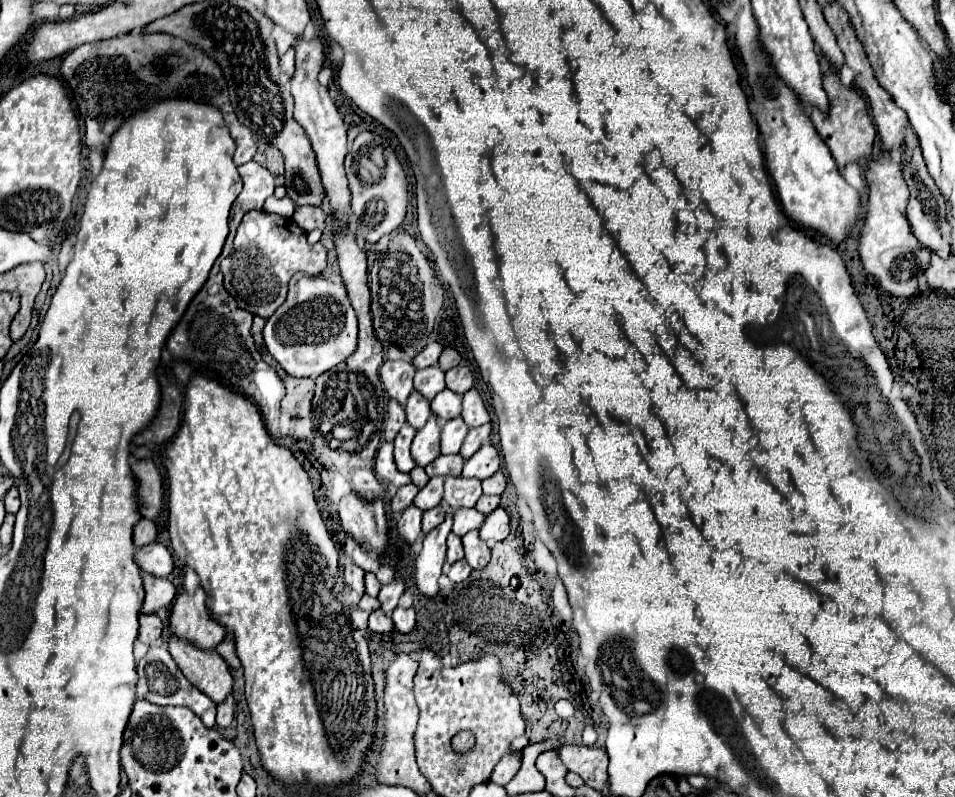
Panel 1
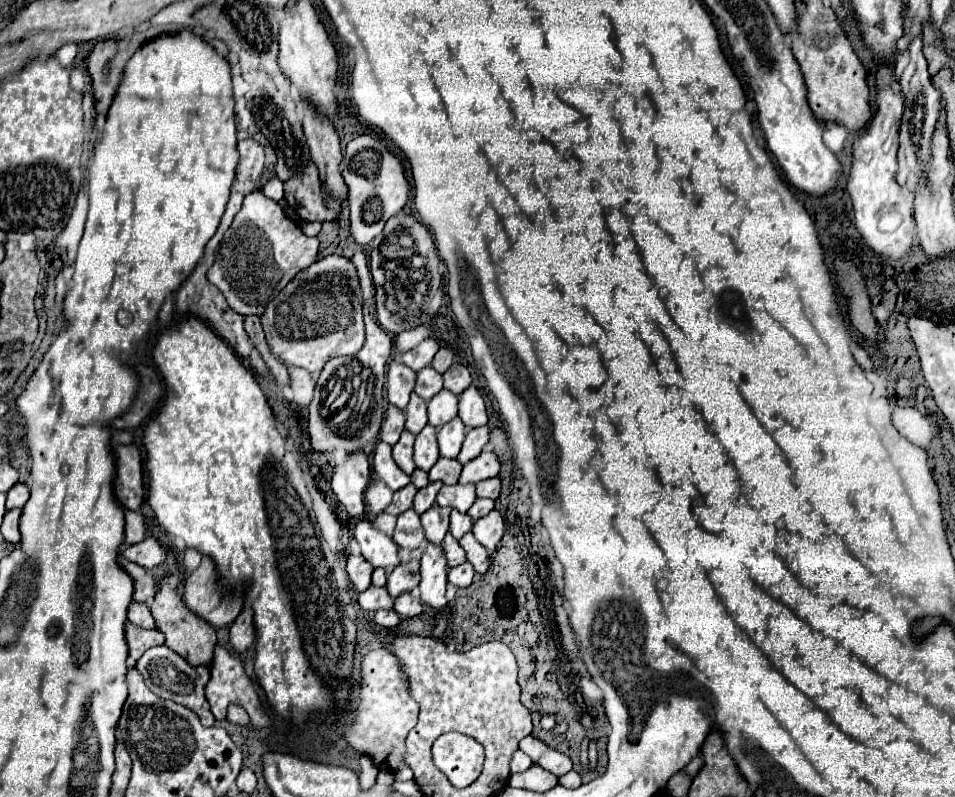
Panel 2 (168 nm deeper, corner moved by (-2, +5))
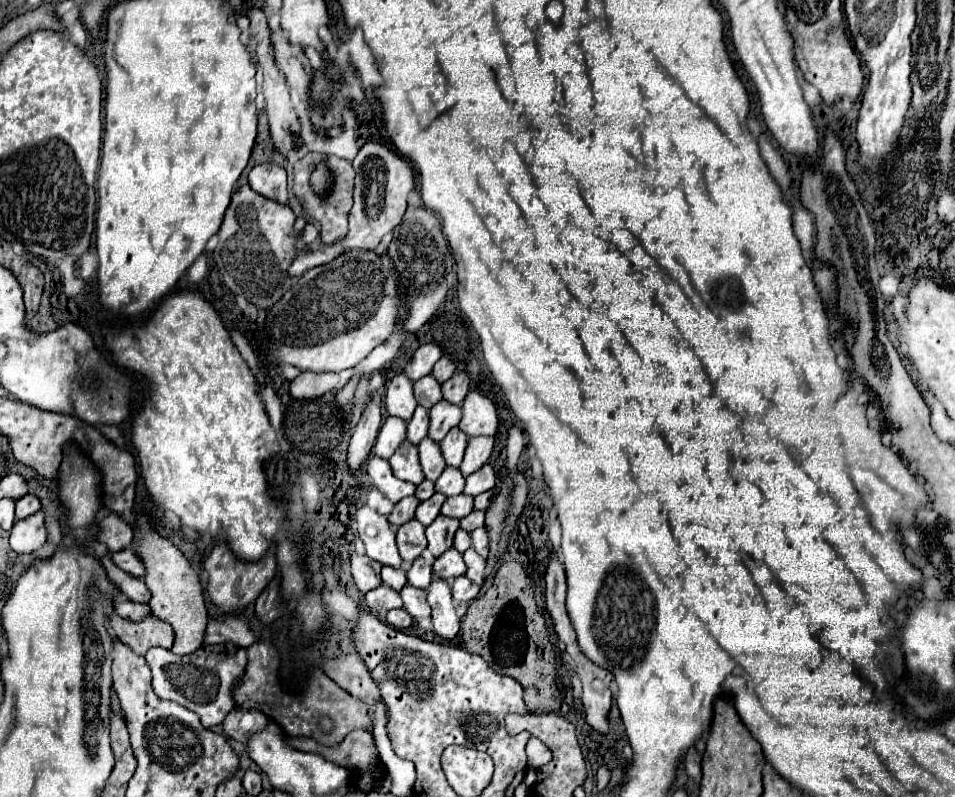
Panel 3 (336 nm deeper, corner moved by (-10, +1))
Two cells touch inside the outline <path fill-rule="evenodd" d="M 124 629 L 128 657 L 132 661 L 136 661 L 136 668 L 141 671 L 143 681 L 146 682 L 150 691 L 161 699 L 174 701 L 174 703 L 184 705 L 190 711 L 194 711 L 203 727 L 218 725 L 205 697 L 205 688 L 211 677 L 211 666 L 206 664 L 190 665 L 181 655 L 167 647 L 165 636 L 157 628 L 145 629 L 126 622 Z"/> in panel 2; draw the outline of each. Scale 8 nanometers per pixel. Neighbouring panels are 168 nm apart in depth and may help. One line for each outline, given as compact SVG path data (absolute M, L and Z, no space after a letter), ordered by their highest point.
M126 622L124 629L128 646L128 657L132 661L140 659L146 650L165 644L165 636L157 628L145 629Z
M162 644L146 650L142 657L136 660L136 668L141 671L143 681L155 695L194 711L203 727L218 725L205 697L205 688L211 677L211 666L190 665L181 655L172 651L166 644Z

